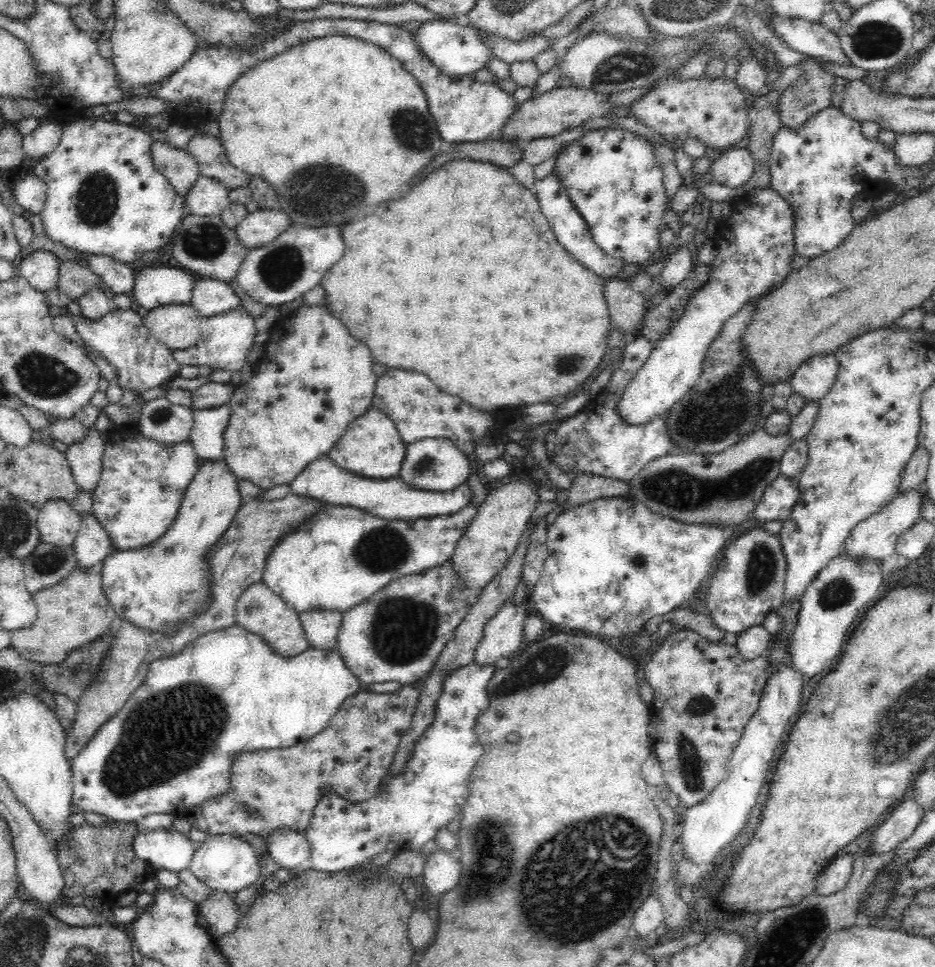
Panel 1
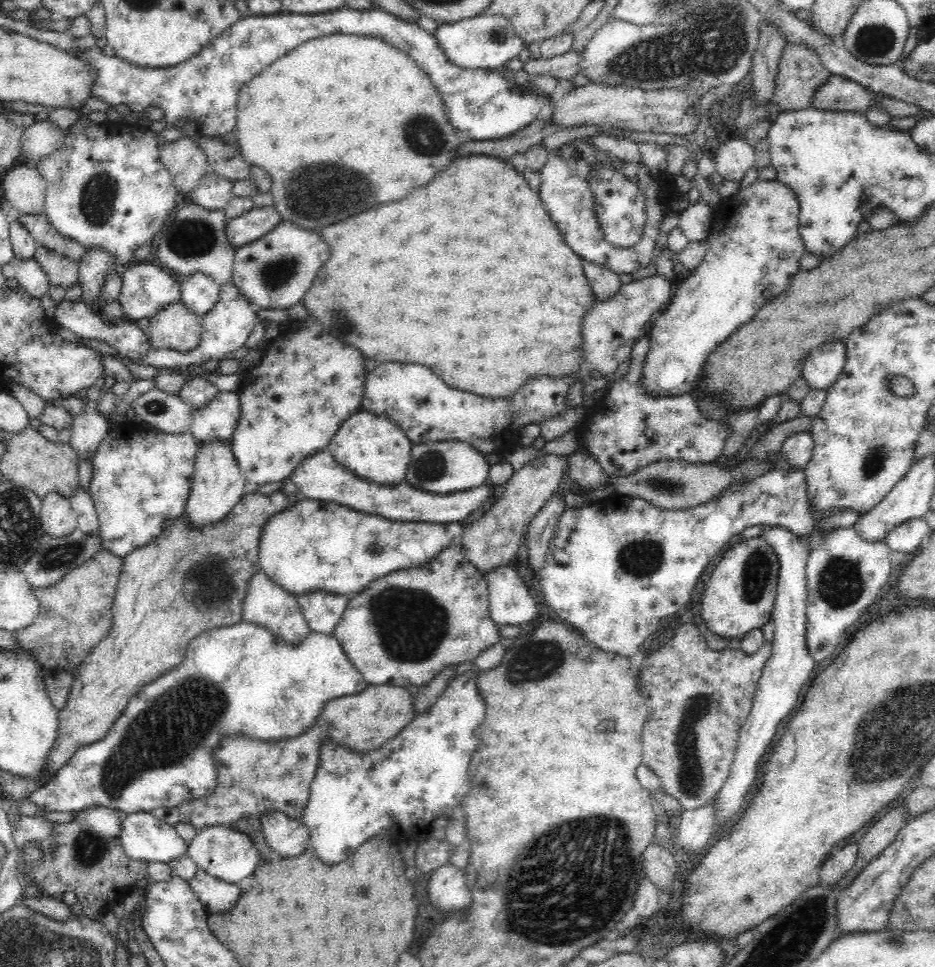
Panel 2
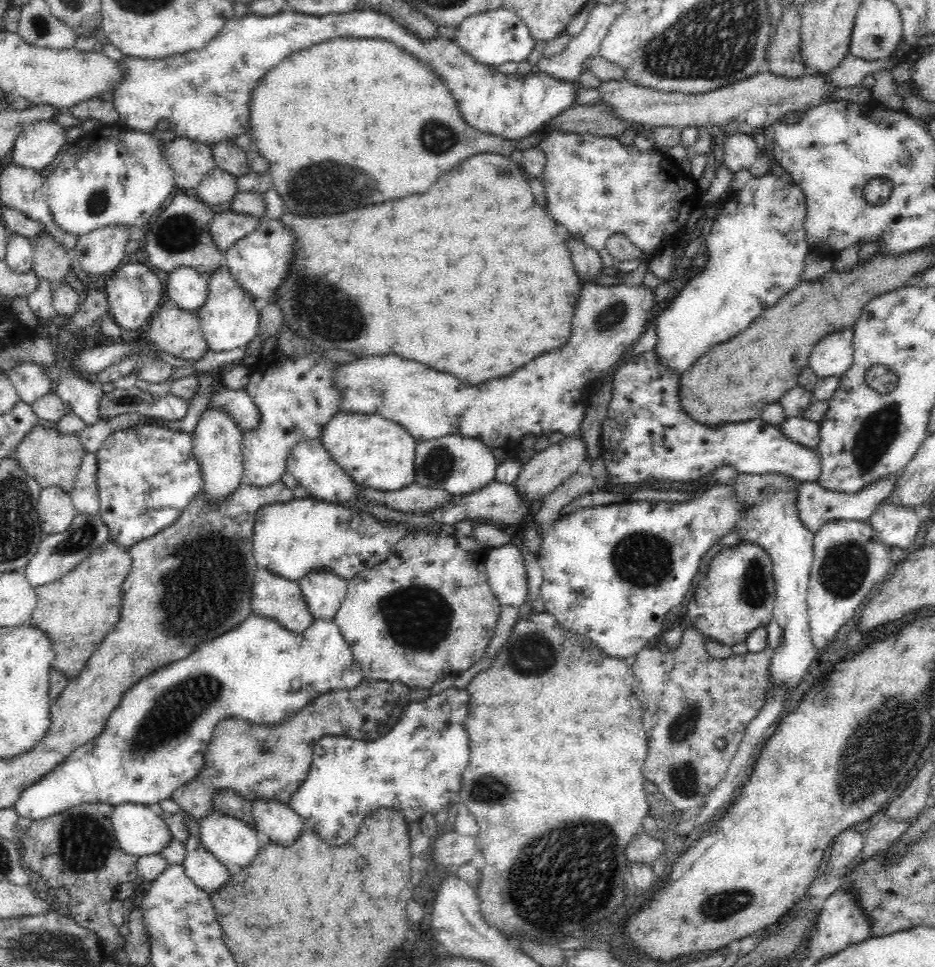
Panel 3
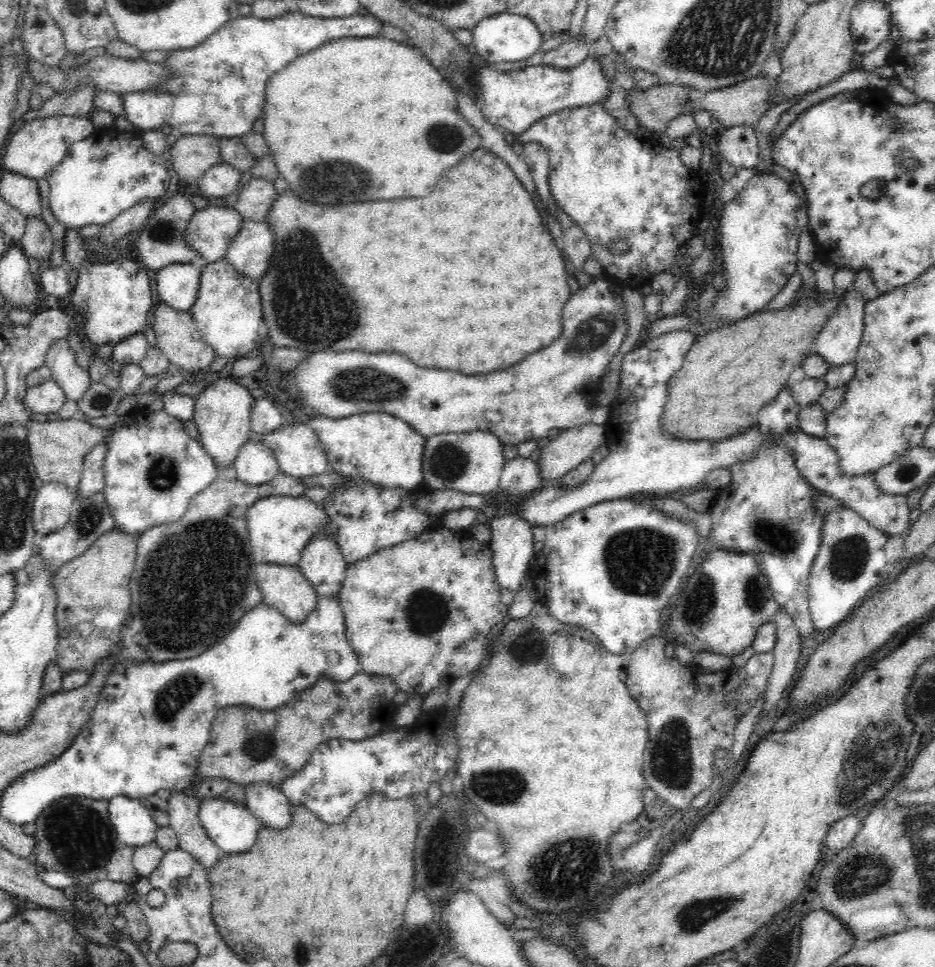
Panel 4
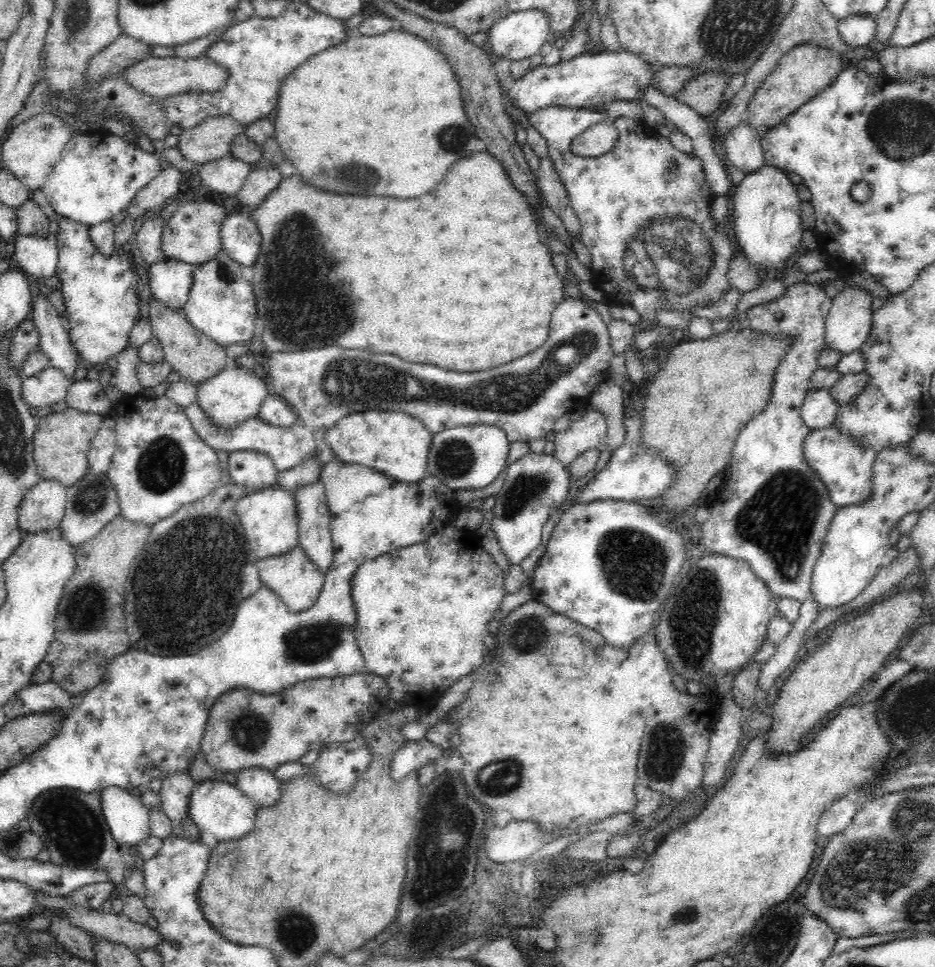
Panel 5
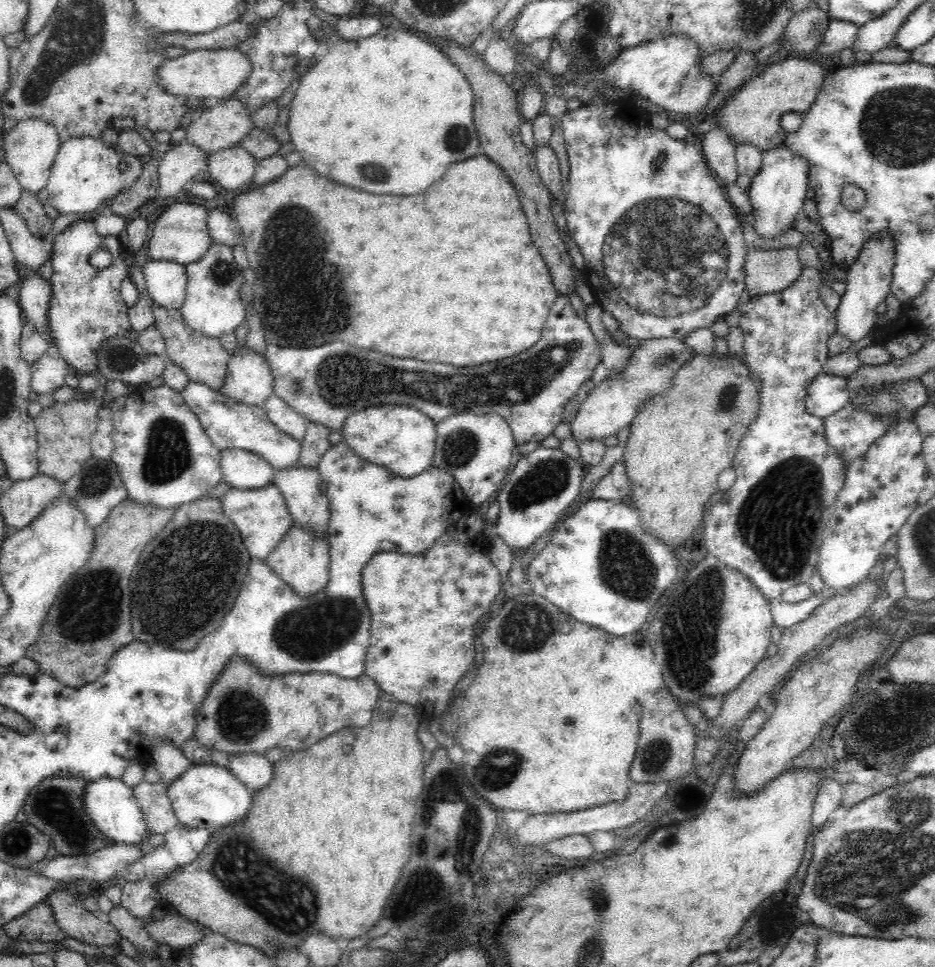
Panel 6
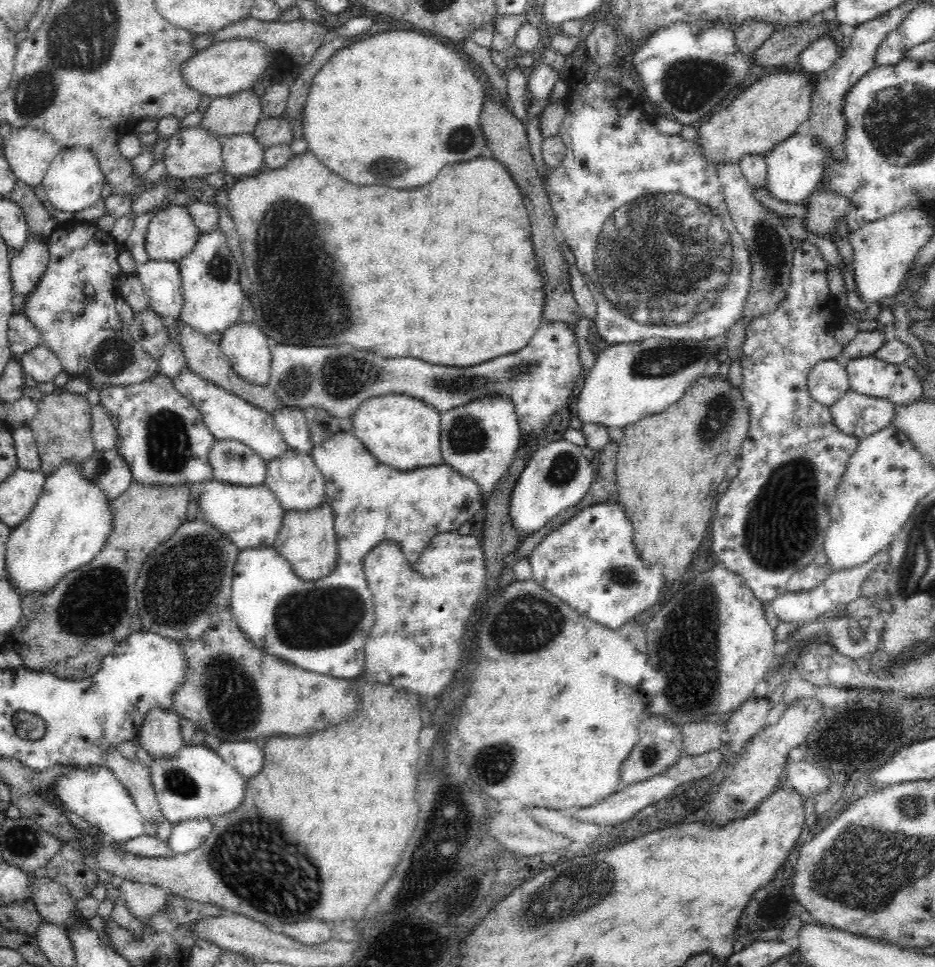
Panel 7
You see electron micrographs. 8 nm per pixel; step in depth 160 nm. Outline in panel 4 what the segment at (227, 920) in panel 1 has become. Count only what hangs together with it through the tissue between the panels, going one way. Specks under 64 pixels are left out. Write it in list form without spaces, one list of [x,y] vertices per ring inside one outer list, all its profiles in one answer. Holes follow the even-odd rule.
[[[174,790],[167,800],[171,827],[179,840],[179,848],[188,851],[208,874],[220,862],[222,853],[206,834],[199,819],[201,800],[196,796],[188,797]]]

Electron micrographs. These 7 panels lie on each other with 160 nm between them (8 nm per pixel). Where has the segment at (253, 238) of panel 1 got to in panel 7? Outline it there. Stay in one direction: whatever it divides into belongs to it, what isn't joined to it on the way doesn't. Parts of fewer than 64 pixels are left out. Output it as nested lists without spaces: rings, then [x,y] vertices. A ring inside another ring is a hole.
[[[167,204],[151,217],[148,225],[149,260],[179,263],[196,248],[200,235],[186,206]]]

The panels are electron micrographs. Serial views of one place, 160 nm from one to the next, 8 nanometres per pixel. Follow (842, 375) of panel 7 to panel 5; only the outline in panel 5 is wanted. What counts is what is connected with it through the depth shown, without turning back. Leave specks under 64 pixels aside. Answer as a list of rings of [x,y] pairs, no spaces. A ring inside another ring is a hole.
[[[828,389],[810,391],[801,408],[802,421],[810,431],[830,427],[834,423],[838,407]]]

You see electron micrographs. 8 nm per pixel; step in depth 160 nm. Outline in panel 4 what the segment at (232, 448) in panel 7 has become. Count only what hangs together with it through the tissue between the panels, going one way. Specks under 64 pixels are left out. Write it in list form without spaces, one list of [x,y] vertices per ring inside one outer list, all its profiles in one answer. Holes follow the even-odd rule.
[[[249,437],[235,460],[237,478],[250,486],[272,480],[281,472],[273,450],[259,439]]]

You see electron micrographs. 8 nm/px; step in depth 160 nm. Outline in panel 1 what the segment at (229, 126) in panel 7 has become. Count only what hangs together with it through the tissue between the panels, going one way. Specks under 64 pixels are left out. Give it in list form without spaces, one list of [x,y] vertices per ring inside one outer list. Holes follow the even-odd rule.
[[[153,142],[150,149],[153,166],[162,174],[176,192],[183,197],[200,177],[196,160],[182,149],[176,149],[165,142]]]

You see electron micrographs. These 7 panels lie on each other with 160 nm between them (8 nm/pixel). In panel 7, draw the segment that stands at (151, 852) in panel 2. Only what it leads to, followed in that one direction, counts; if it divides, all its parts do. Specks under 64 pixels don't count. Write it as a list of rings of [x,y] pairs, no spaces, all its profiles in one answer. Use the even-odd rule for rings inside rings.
[[[106,766],[66,769],[53,790],[69,810],[95,828],[99,828],[105,838],[114,843],[126,842],[144,834],[146,822],[133,798],[127,792],[127,788],[114,776],[114,772]]]

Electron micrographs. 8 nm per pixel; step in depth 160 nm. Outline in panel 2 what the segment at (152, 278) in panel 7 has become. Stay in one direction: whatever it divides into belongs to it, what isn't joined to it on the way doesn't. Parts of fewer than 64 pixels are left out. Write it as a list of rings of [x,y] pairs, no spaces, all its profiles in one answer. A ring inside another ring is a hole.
[[[202,273],[191,274],[181,283],[180,301],[199,316],[209,313],[220,295],[221,284]]]

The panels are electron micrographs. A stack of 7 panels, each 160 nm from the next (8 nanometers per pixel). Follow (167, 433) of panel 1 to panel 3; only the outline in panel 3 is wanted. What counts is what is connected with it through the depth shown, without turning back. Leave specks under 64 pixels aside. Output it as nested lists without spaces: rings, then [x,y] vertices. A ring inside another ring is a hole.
[[[136,387],[116,389],[99,402],[99,416],[118,416],[136,413],[140,417],[160,418],[162,420],[180,420],[186,416],[189,401],[174,395],[153,396],[148,391]]]

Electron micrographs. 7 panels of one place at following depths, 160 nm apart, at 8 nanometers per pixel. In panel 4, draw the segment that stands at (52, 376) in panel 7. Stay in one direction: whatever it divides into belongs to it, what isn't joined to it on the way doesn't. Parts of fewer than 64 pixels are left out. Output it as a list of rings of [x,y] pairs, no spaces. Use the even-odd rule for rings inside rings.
[[[50,380],[42,386],[27,389],[23,403],[28,410],[34,413],[49,415],[58,413],[65,400],[64,391]]]

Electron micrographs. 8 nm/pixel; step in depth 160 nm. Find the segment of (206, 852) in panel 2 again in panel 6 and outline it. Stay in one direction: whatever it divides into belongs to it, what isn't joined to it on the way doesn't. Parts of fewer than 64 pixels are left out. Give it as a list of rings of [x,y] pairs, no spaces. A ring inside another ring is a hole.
[[[190,765],[177,781],[167,788],[175,815],[186,826],[209,831],[220,830],[245,819],[253,797],[229,769],[218,765]]]

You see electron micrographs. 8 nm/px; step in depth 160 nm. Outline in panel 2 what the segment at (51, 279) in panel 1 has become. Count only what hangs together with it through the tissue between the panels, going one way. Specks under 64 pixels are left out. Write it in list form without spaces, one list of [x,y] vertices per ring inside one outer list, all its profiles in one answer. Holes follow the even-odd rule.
[[[35,256],[28,258],[28,260],[20,260],[14,257],[2,267],[2,274],[5,278],[18,280],[18,285],[34,298],[41,299],[48,293],[52,285]]]

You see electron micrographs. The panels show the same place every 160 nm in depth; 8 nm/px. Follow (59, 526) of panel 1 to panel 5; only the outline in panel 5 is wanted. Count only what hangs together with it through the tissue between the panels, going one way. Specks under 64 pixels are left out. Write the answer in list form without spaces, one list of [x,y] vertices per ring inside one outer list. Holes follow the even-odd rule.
[[[41,479],[22,499],[19,527],[28,533],[58,529],[65,515],[67,488],[57,480]]]

